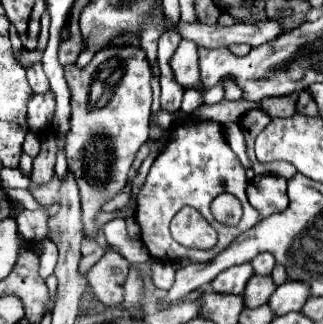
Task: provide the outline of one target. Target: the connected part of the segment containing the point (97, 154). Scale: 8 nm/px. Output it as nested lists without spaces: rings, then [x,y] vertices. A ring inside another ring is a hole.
[[[103,48],[83,70],[79,70],[75,64],[65,66],[65,78],[71,88],[73,110],[71,130],[65,140],[67,162],[81,190],[83,234],[85,238],[95,240],[99,232],[95,216],[101,212],[101,206],[107,200],[127,186],[133,158],[149,138],[151,66],[141,48]],[[93,82],[101,82],[105,86],[97,104],[89,102]]]

